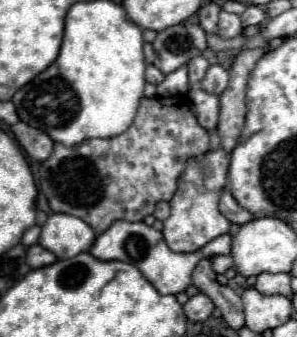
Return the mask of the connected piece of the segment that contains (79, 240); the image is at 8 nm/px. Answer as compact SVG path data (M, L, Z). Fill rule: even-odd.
M51 213L41 227L39 245L57 255L57 259L71 259L89 251L95 241L95 231L79 217L67 213Z

